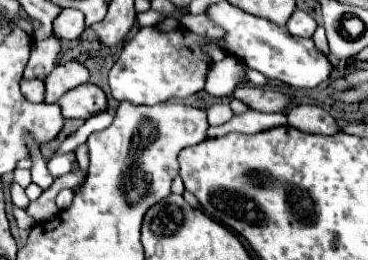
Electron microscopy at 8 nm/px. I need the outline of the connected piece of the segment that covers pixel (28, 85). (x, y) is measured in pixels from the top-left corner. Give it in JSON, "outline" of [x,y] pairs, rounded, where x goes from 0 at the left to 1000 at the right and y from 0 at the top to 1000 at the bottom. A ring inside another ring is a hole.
{"outline":[[[60,304],[60,312],[54,312],[54,335],[60,335],[60,365],[65,365],[82,396],[114,396],[114,388],[120,388],[120,365],[125,365],[120,312],[103,312],[103,304],[71,312],[71,304]]]}

